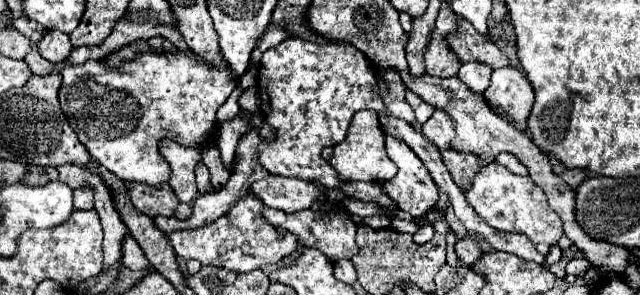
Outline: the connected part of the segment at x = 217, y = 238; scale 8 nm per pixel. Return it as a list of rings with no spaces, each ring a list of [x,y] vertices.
[[[251,195],[243,197],[227,215],[217,221],[203,225],[193,231],[175,231],[169,235],[169,241],[177,257],[197,259],[201,265],[225,267],[235,273],[247,273],[251,269],[263,269],[275,265],[285,255],[291,255],[297,249],[297,237],[291,233],[279,233],[261,217],[263,203]]]

